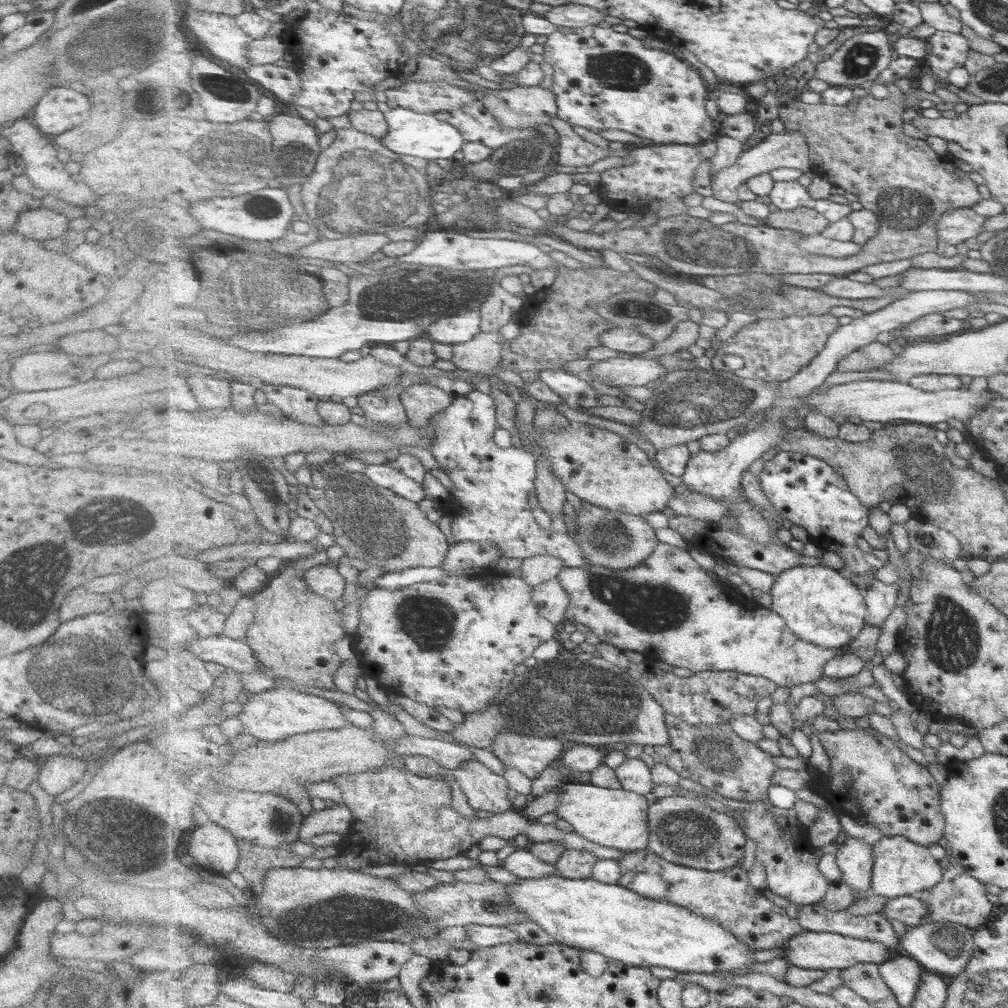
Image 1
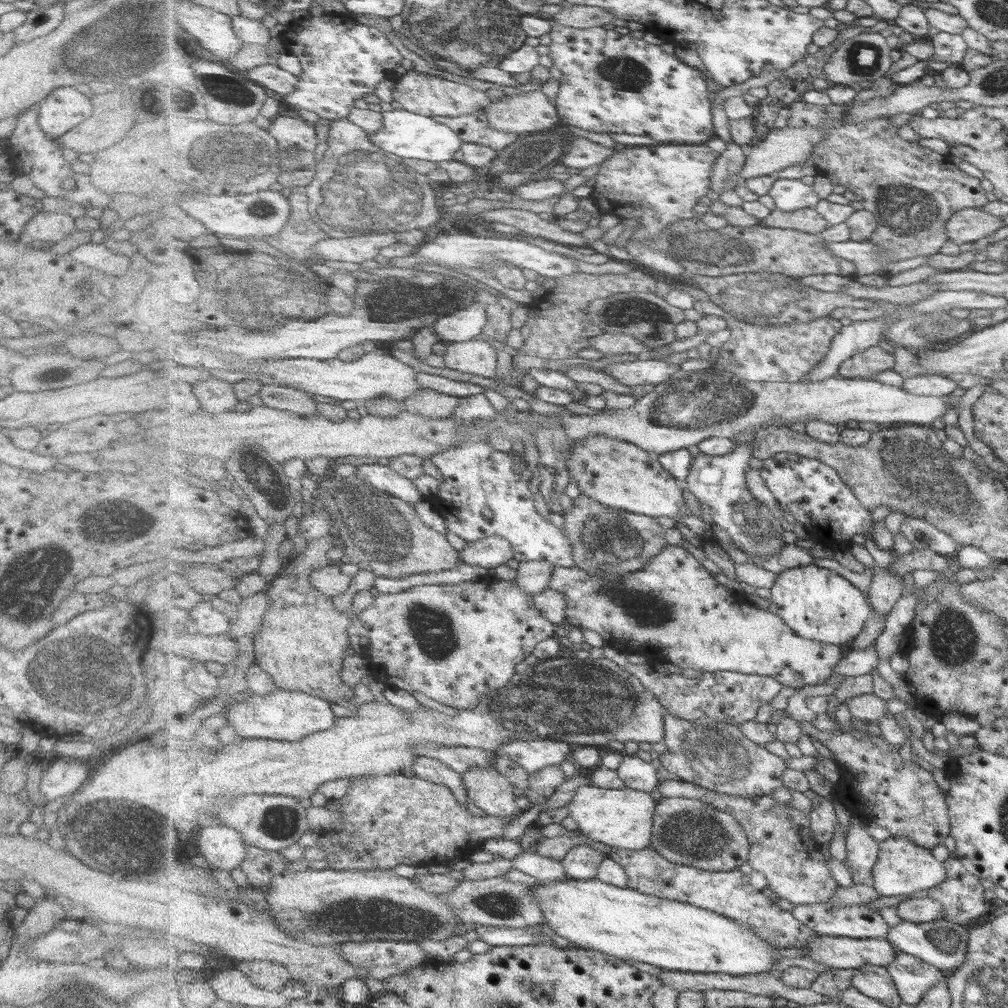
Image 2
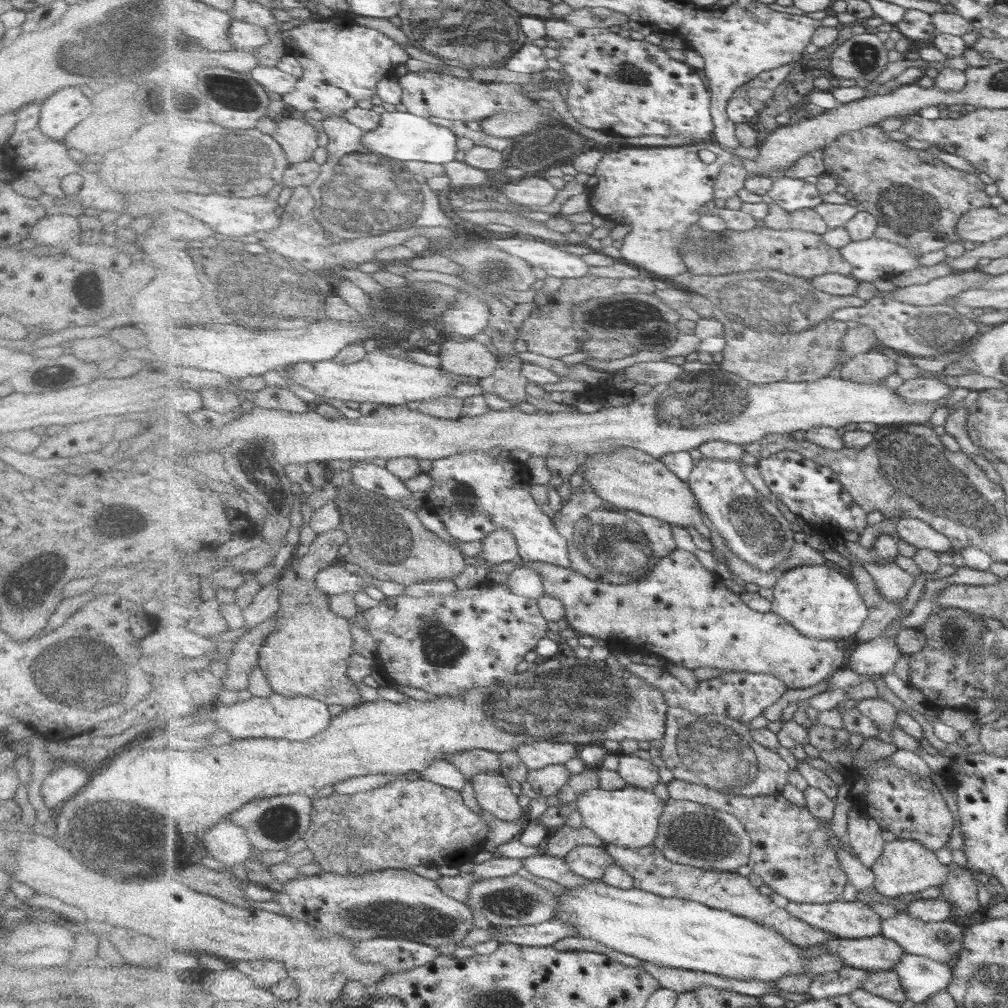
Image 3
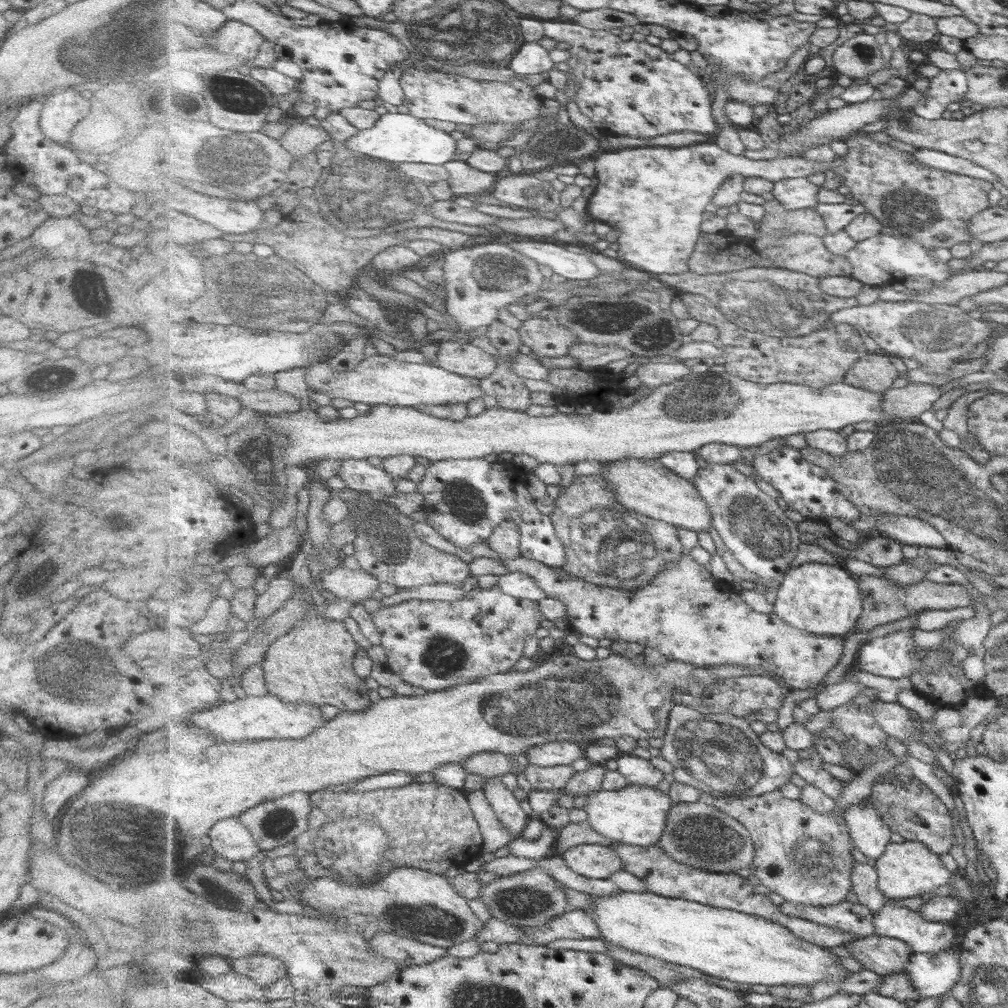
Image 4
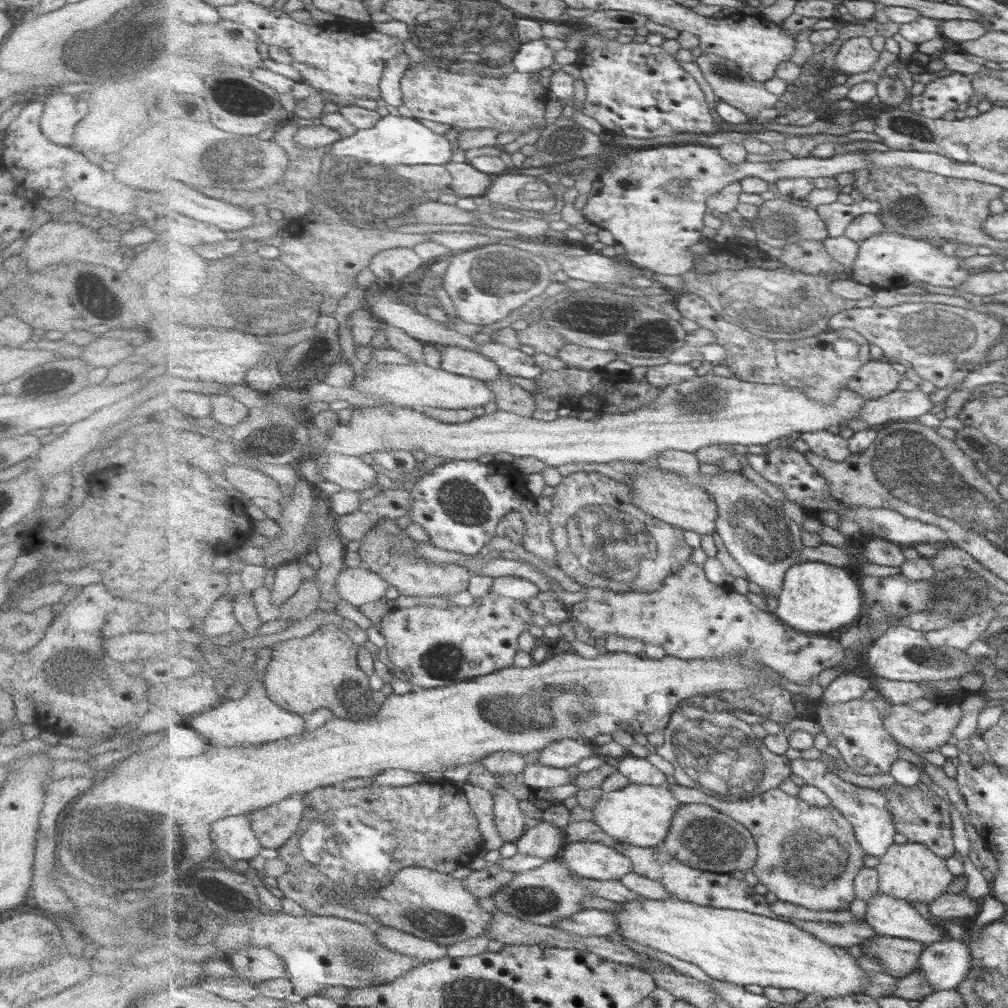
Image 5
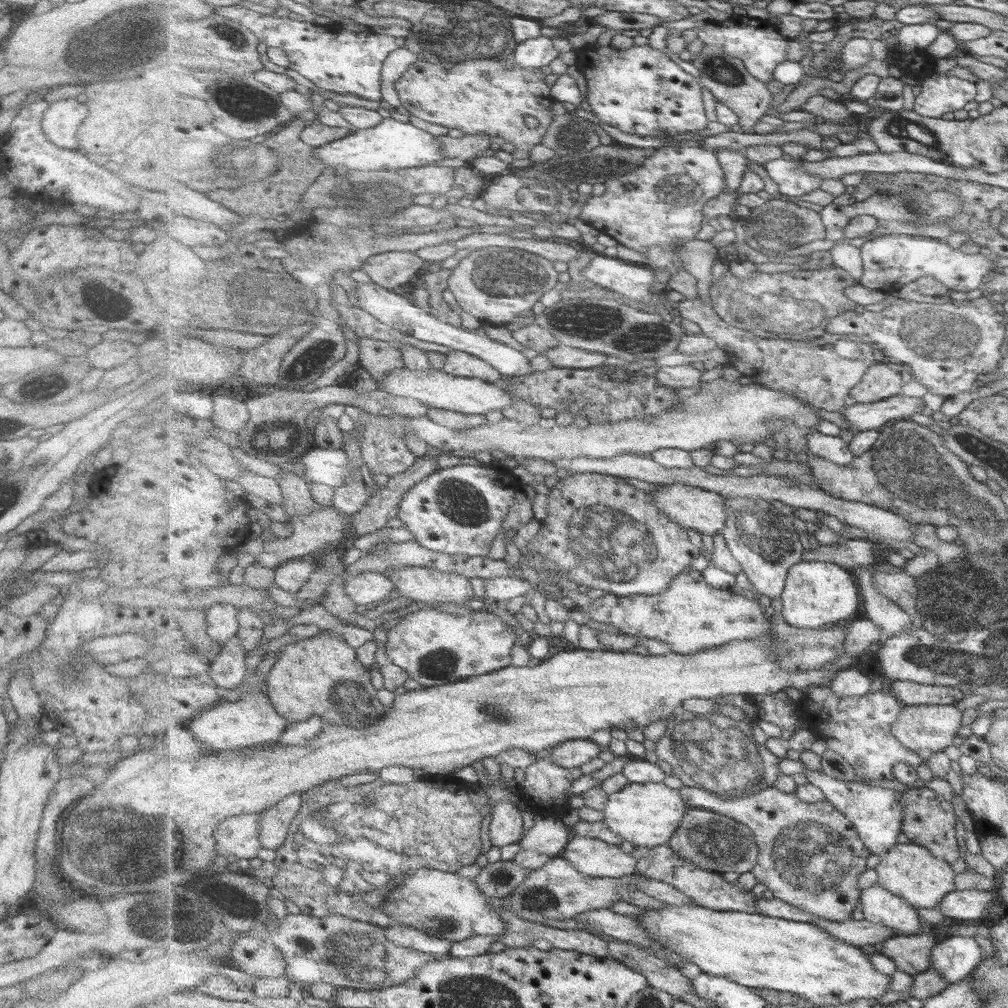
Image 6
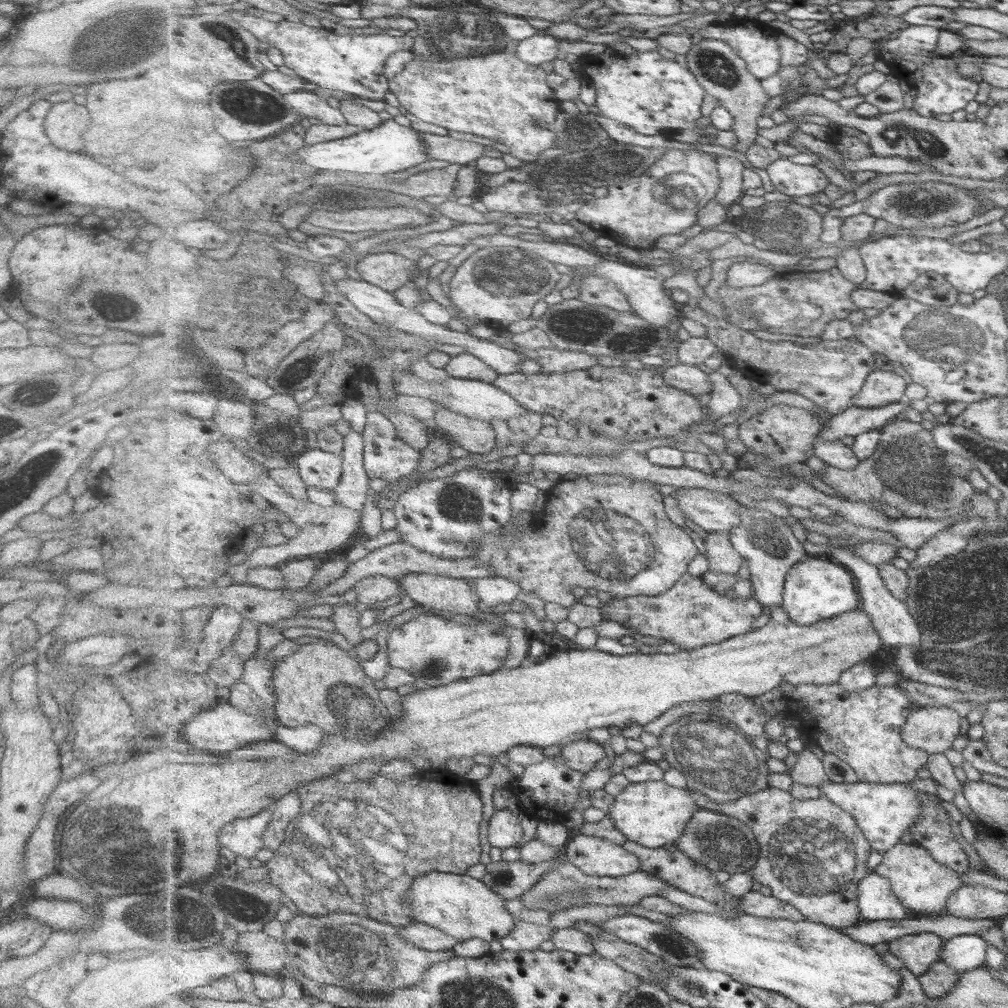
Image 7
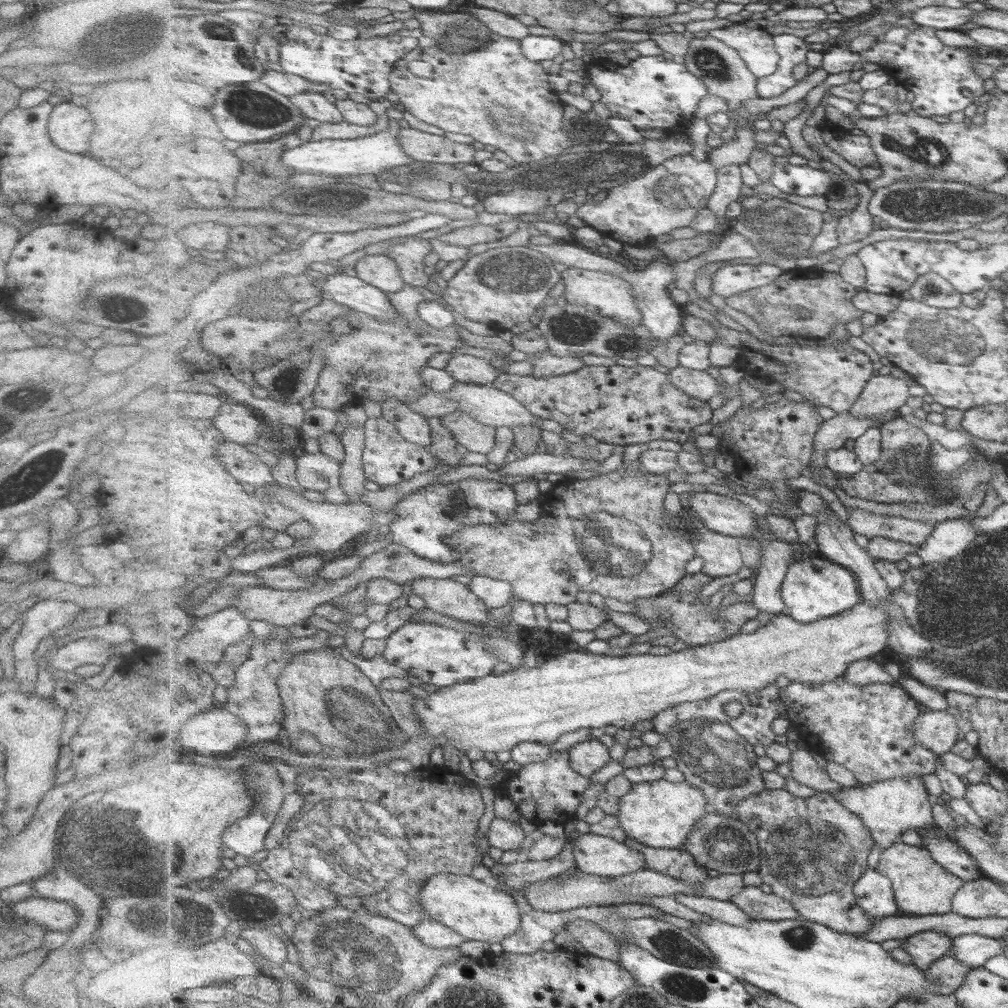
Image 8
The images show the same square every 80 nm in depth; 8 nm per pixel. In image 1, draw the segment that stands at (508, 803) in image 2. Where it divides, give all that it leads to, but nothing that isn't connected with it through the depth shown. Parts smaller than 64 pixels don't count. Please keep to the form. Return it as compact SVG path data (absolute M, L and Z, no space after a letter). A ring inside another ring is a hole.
M478 759L464 762L454 771L454 775L476 810L486 810L497 815L512 808L513 804L508 800L508 780L492 772Z

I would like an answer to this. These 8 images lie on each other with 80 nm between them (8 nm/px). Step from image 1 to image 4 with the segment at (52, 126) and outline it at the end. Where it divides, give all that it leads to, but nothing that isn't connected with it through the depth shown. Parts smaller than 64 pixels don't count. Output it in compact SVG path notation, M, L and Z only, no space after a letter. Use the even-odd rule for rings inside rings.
M66 90L50 96L44 102L44 110L40 116L40 128L46 138L54 142L68 142L72 128L90 112L90 102L82 98L76 90Z

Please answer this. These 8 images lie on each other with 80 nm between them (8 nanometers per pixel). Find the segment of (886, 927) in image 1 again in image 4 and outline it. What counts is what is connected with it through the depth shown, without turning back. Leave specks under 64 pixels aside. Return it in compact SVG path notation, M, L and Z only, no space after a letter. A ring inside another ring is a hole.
M786 901L780 908L790 916L847 930L858 938L877 934L875 913L860 902L844 901L838 906L816 907Z

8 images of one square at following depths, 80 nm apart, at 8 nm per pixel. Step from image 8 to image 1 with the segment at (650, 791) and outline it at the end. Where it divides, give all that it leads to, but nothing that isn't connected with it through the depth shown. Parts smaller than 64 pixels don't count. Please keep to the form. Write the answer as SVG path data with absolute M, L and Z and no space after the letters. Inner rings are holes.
M567 781L558 792L561 794L561 801L557 808L560 819L570 821L575 831L588 840L610 846L626 852L636 852L648 849L650 846L650 802L644 794L621 789L610 789L600 787L592 783L577 783Z

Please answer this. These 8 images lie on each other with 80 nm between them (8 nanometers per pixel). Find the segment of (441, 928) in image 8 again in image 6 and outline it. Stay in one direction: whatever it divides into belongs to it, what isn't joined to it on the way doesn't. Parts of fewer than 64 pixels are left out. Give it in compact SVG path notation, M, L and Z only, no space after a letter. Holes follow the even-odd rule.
M394 923L387 930L387 938L396 942L398 946L413 948L426 954L435 954L438 959L449 956L454 946L454 942L450 940L438 938L404 924Z

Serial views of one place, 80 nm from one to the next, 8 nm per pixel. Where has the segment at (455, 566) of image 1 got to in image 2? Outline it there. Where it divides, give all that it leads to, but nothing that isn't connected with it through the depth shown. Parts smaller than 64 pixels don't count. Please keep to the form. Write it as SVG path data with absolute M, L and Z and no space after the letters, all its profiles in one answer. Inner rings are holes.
M498 534L480 539L478 542L468 543L468 546L460 553L462 563L487 569L502 566L508 560L515 558L513 544Z

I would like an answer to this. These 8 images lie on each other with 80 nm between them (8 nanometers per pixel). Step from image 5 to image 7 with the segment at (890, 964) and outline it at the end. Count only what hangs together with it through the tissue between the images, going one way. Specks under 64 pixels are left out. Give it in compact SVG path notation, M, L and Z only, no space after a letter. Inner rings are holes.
M922 933L897 938L889 943L889 947L898 958L905 960L906 966L912 970L912 972L915 972L919 977L921 977L923 974L930 972L930 969L935 962L941 960L941 950L946 942L947 940L942 938L939 934Z

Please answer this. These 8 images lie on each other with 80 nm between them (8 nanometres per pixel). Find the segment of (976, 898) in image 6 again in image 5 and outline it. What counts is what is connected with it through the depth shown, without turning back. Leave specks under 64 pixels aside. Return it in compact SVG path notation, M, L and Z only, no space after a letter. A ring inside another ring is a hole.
M944 893L930 904L931 915L952 922L955 918L972 917L980 910L980 899L971 898L966 893Z

